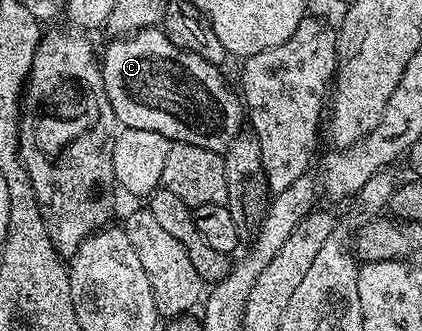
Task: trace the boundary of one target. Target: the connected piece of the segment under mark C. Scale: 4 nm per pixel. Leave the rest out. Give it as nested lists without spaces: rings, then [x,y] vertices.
[[[159,26],[143,27],[131,35],[113,38],[111,42],[104,55],[102,51],[100,72],[110,109],[114,109],[117,124],[121,128],[150,130],[160,133],[172,143],[198,145],[202,149],[221,153],[227,151],[228,146],[242,134],[240,122],[245,122],[246,111],[241,96],[233,88],[233,92],[228,88],[227,81],[220,76],[221,68],[217,64],[207,63],[194,53],[178,49],[165,37]]]

